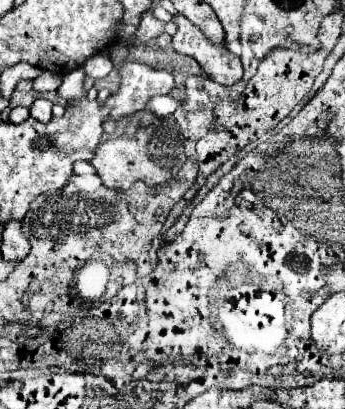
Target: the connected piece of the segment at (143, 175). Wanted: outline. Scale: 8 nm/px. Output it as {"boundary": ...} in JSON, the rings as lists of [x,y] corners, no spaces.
{"boundary":[[[161,120],[157,126],[151,124],[147,128],[139,128],[137,136],[131,140],[127,136],[119,136],[99,144],[91,164],[107,188],[127,190],[137,180],[145,182],[147,186],[159,186],[169,182],[185,164],[183,136],[173,120]]]}

